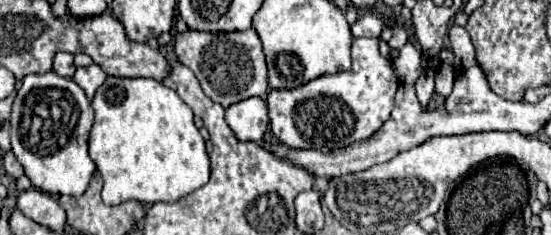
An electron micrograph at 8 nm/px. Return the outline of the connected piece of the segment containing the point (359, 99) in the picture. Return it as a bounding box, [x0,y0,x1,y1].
[266,39,398,151]

